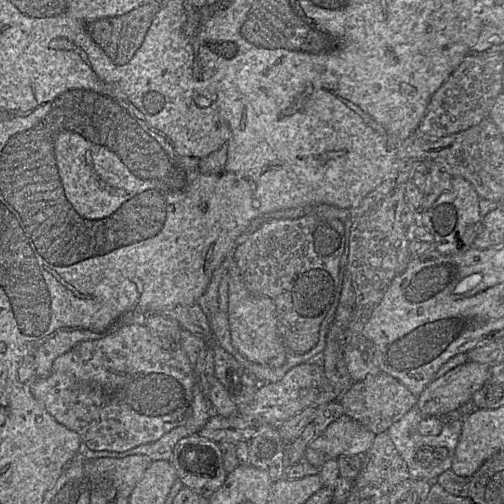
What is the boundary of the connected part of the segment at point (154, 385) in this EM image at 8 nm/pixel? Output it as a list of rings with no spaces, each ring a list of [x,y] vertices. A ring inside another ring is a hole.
[[[127,324],[103,338],[82,341],[57,357],[53,363],[51,374],[47,378],[36,380],[31,386],[31,393],[58,423],[76,432],[81,441],[91,450],[125,452],[144,444],[156,442],[172,429],[185,425],[193,413],[193,390],[196,383],[197,377],[194,368],[180,343],[174,343],[173,340],[157,336],[145,325]]]

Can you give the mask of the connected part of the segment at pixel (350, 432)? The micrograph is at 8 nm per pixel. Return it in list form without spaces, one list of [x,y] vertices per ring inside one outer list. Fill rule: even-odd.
[[[343,414],[308,445],[309,449],[322,450],[330,457],[365,455],[376,434],[350,416]]]

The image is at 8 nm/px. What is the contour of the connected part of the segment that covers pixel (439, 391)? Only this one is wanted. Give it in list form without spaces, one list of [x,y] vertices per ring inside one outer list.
[[[466,361],[433,380],[418,396],[417,407],[422,416],[445,418],[472,401],[473,394],[488,379],[491,366]]]

